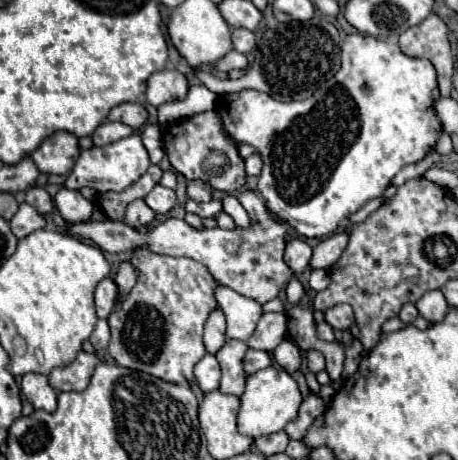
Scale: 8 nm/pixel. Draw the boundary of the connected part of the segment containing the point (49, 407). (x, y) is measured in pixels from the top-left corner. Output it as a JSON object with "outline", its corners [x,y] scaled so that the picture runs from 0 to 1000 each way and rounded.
{"outline":[[[57,811],[44,833],[48,859],[74,880],[74,889],[96,889],[114,898],[122,889],[127,854],[114,846],[105,815],[92,811]]]}

